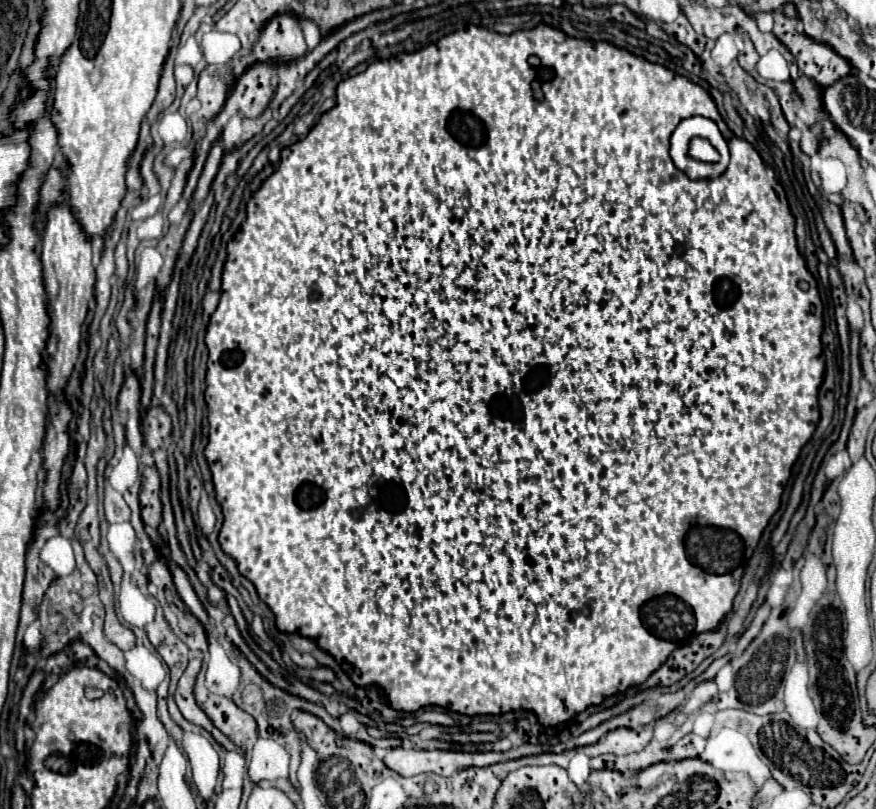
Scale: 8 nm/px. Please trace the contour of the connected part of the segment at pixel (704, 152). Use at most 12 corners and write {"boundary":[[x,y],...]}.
{"boundary":[[691,140],[689,155],[715,163],[720,155],[707,140]]}

